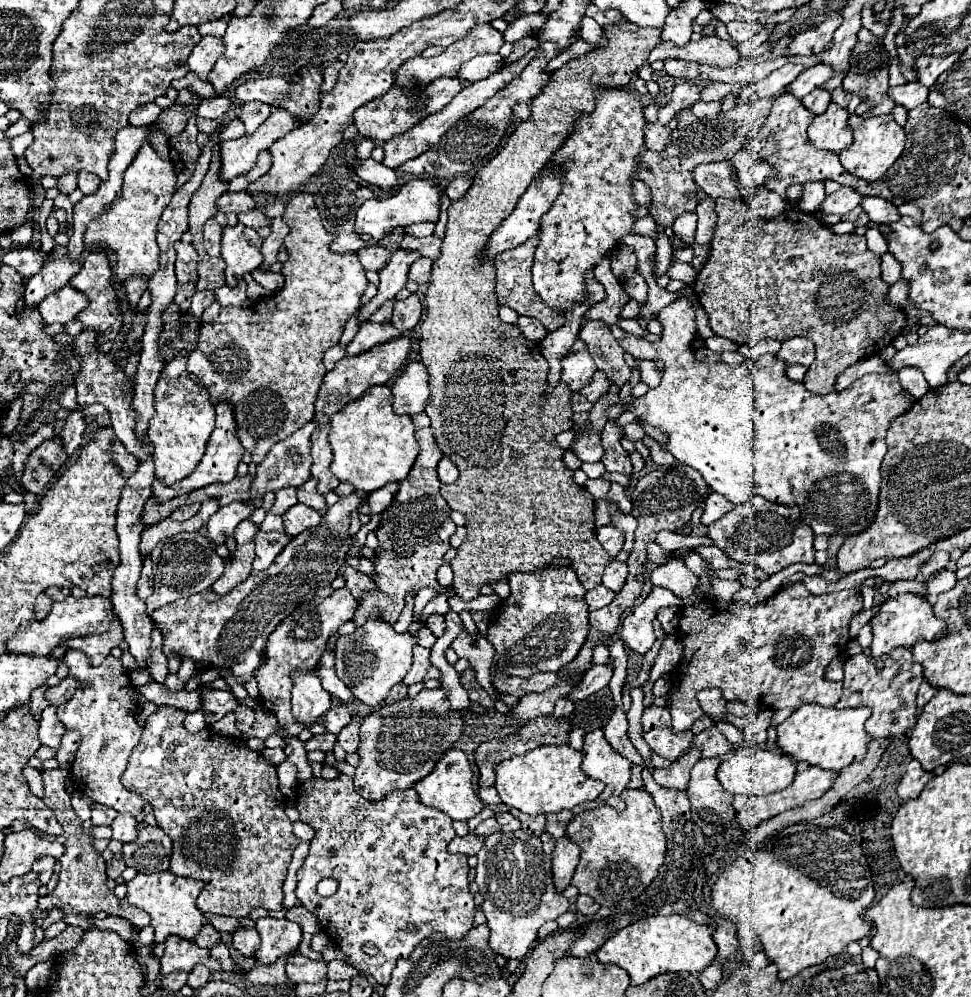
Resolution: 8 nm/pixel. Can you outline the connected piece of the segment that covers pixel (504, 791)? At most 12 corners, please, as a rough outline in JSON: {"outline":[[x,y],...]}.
{"outline":[[539,746],[495,766],[495,788],[523,814],[571,810],[603,784],[581,752]]}

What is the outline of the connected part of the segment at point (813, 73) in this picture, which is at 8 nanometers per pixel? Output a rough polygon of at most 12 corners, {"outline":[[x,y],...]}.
{"outline":[[817,64],[803,70],[785,90],[797,98],[825,84],[833,66]]}

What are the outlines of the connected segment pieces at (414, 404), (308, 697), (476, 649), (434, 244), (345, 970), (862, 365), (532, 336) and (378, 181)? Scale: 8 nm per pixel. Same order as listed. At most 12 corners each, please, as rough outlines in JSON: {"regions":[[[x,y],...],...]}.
{"regions":[[[409,362],[393,386],[395,414],[425,412],[427,368]],[[293,672],[295,720],[311,728],[331,708],[315,672]],[[465,630],[451,648],[469,658],[477,682],[491,686],[493,646],[487,638],[471,638]],[[405,234],[399,248],[437,260],[443,240]],[[343,960],[328,962],[327,978],[349,980],[357,968],[349,968]],[[881,356],[857,362],[837,376],[835,390],[847,388],[865,374],[883,374],[893,368]],[[525,316],[517,318],[517,328],[529,340],[541,342],[547,330],[541,322]],[[373,158],[361,160],[355,174],[369,186],[391,190],[397,170],[385,168]]]}

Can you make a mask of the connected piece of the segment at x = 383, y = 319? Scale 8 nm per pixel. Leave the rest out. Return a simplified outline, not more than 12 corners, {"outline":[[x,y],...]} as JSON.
{"outline":[[393,300],[375,310],[369,320],[379,324],[391,322]]}

